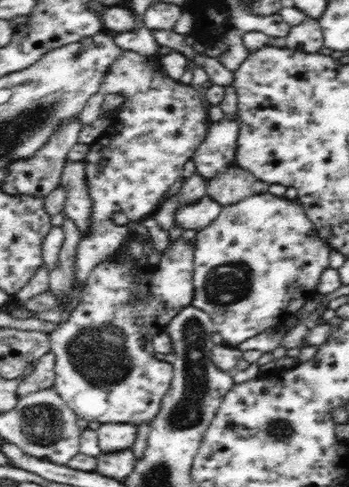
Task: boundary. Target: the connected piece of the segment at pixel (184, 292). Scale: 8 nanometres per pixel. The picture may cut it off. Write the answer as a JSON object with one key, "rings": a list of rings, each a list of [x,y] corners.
{"rings":[[[182,238],[170,240],[166,250],[161,254],[159,264],[155,267],[147,266],[138,271],[136,269],[136,259],[132,255],[120,252],[118,258],[108,258],[92,269],[87,280],[80,287],[80,304],[69,314],[68,320],[61,322],[53,331],[49,332],[51,350],[55,354],[55,383],[53,389],[64,399],[68,405],[80,418],[88,422],[97,420],[101,424],[106,423],[148,423],[158,414],[161,407],[162,397],[170,388],[171,378],[173,377],[173,365],[164,360],[160,360],[153,347],[154,335],[165,332],[168,322],[178,315],[182,310],[192,305],[194,298],[194,283],[192,276],[194,272],[194,241],[186,241]]]}

